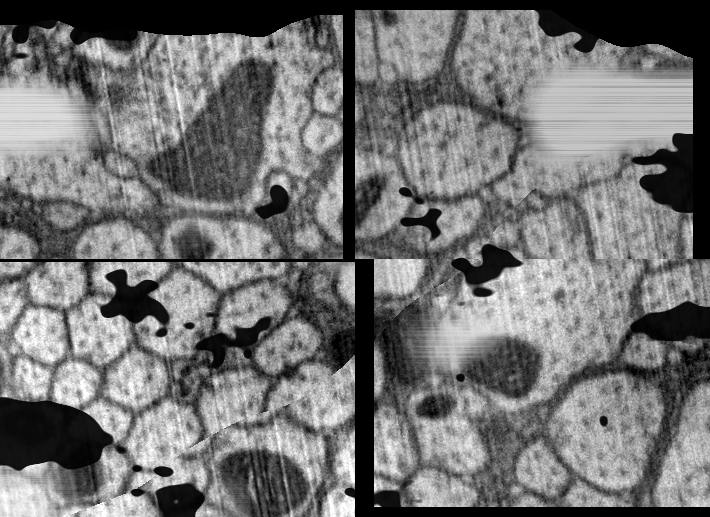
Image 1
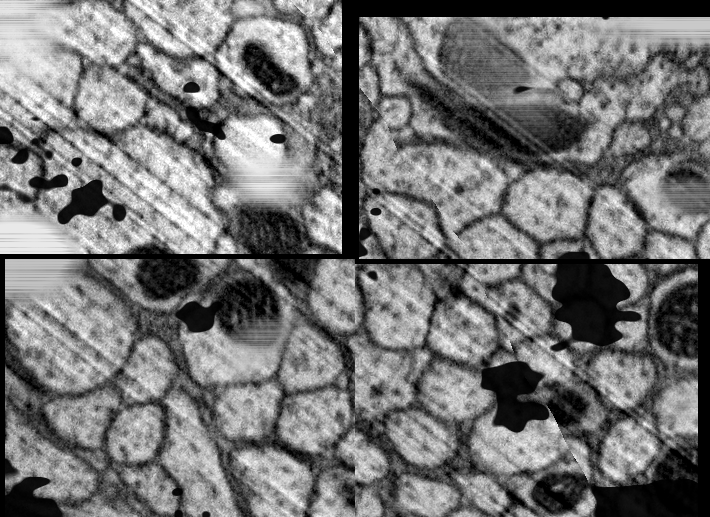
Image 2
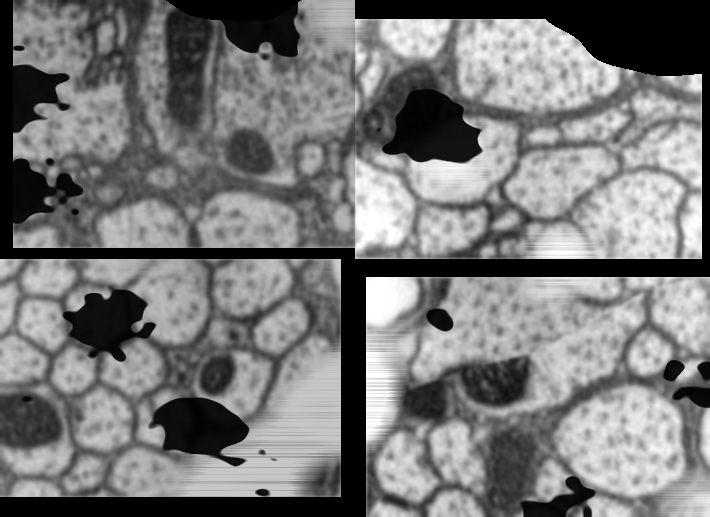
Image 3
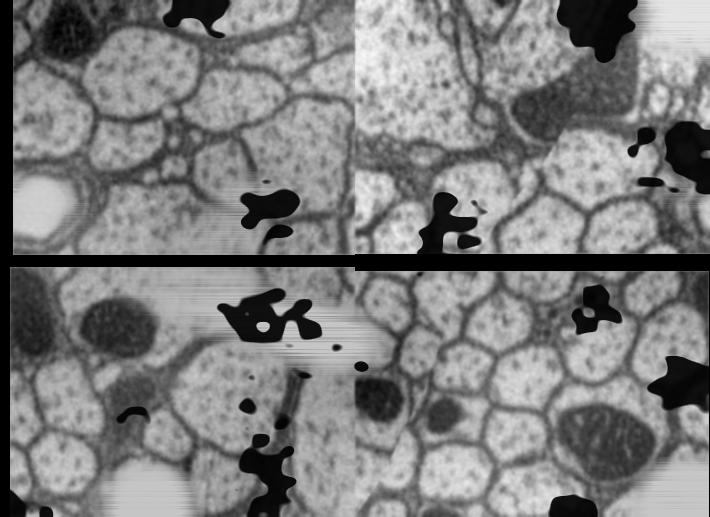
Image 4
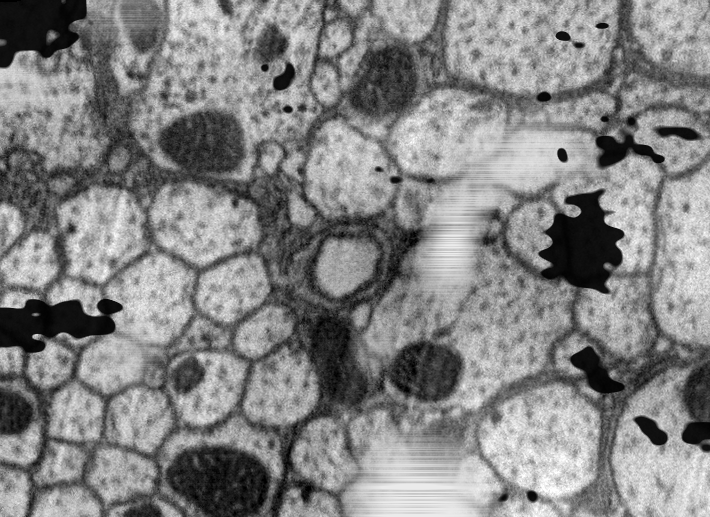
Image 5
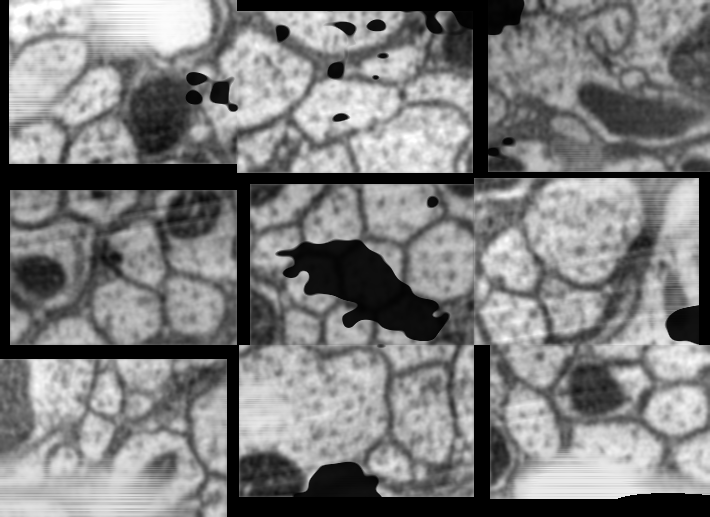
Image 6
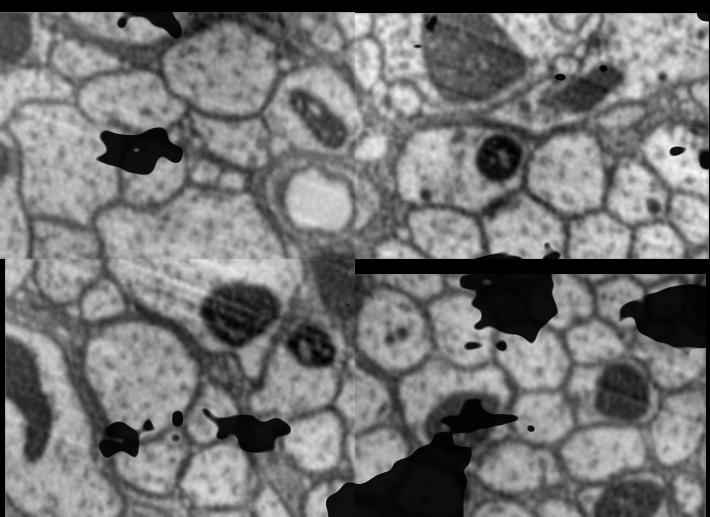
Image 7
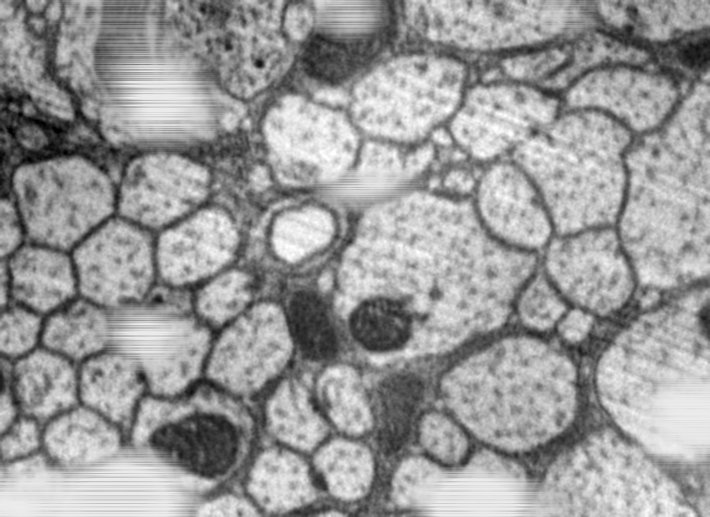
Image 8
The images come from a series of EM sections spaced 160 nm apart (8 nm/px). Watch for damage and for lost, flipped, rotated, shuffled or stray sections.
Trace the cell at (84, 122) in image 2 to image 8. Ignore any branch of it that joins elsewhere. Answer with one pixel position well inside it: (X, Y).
(508, 201)

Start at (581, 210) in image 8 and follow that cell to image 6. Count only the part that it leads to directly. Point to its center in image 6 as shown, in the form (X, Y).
(406, 167)

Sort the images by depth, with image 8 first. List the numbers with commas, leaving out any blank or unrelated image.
8, 3, 5, 4, 1, 7, 6, 2

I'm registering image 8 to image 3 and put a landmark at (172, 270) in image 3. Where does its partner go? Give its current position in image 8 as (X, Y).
(124, 231)

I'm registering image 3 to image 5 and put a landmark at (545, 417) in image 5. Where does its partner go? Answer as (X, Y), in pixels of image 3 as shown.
(629, 413)

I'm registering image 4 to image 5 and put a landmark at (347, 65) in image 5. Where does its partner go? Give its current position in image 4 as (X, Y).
(33, 12)

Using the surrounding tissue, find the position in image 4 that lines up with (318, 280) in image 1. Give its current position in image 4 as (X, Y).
(691, 199)

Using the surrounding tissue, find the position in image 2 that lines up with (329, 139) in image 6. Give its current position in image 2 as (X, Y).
(106, 71)

